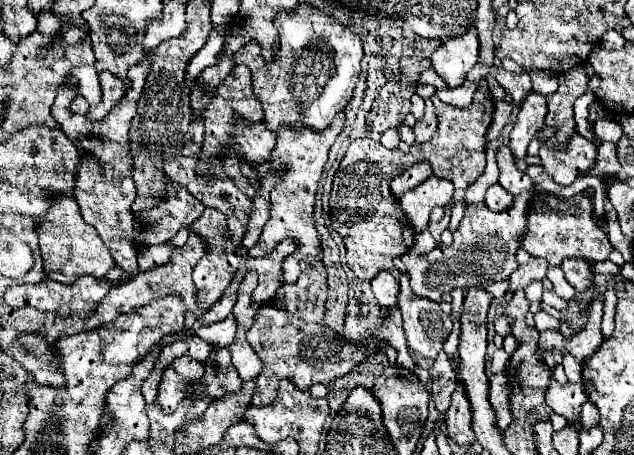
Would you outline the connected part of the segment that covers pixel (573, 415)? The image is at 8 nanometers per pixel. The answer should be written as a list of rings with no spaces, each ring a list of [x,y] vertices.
[[[552,381],[552,385],[546,391],[546,403],[552,407],[554,413],[566,417],[570,423],[578,419],[580,405],[588,401],[588,395],[582,387],[582,383],[566,383],[558,385]]]

